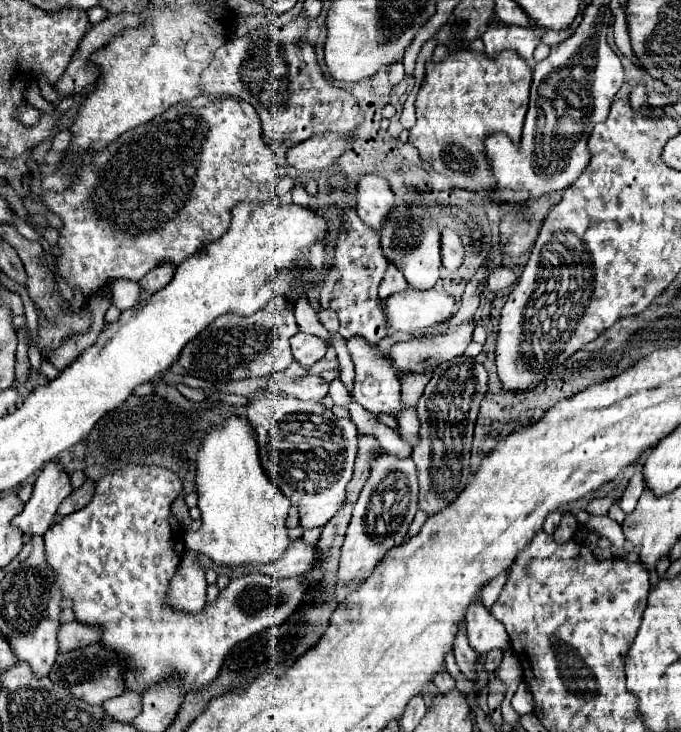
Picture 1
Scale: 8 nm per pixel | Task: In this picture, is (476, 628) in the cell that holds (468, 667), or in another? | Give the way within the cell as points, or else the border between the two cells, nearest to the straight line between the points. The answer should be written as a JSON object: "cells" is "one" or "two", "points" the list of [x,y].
{"cells":"two","points":[[464,625],[466,626],[466,635],[469,644],[471,645],[471,648],[473,648],[473,650],[476,650],[480,655],[483,656]]}

